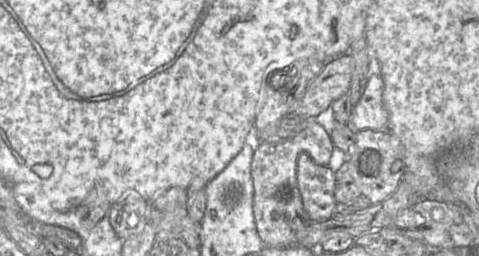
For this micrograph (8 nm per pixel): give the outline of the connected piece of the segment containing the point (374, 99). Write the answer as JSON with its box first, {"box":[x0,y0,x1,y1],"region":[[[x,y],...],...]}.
{"box":[350,60,389,130],"region":[[[373,60],[373,73],[358,103],[353,107],[350,125],[355,130],[388,129],[389,114],[384,103],[384,80],[376,60]]]}

